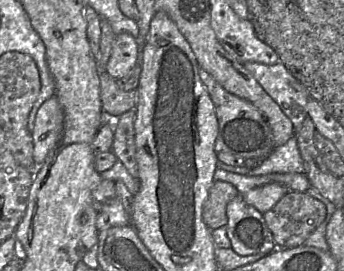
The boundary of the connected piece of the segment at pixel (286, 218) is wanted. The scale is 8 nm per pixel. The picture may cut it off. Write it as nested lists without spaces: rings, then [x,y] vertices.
[[[289,191],[263,217],[278,249],[296,248],[325,220],[326,206],[306,192]]]

